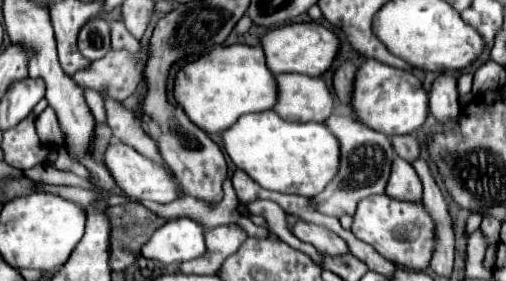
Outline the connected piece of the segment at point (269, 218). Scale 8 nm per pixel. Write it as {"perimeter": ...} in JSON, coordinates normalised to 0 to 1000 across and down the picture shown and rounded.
{"perimeter":[[[506,712],[506,719],[494,719],[486,726],[494,762],[510,762],[526,783],[530,797],[530,819],[542,826],[549,847],[557,847],[565,868],[581,875],[585,890],[597,890],[605,897],[609,911],[621,911],[621,883],[609,883],[609,868],[601,875],[581,833],[569,826],[569,804],[565,804],[565,754],[538,712]]]}

